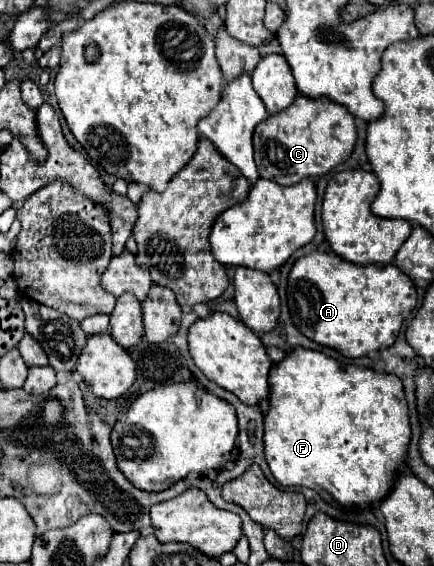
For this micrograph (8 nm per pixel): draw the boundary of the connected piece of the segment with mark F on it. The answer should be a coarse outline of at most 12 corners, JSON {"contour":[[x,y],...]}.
{"contour":[[309,348],[269,372],[281,486],[359,508],[411,436],[395,374]]}

